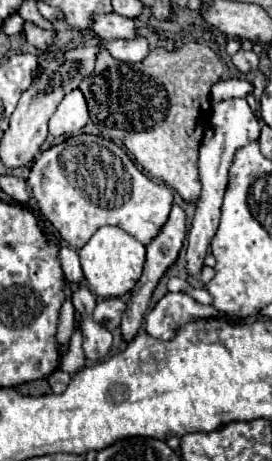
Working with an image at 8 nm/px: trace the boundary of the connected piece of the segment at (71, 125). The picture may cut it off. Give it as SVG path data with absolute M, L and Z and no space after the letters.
M72 90L58 104L56 112L50 118L50 134L54 138L70 138L82 134L82 128L90 122L86 100L80 90Z

